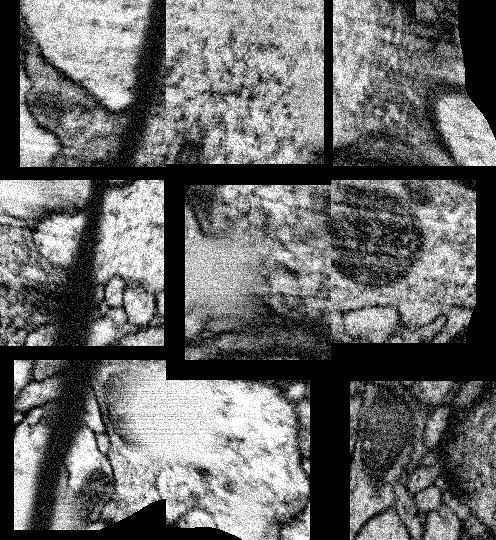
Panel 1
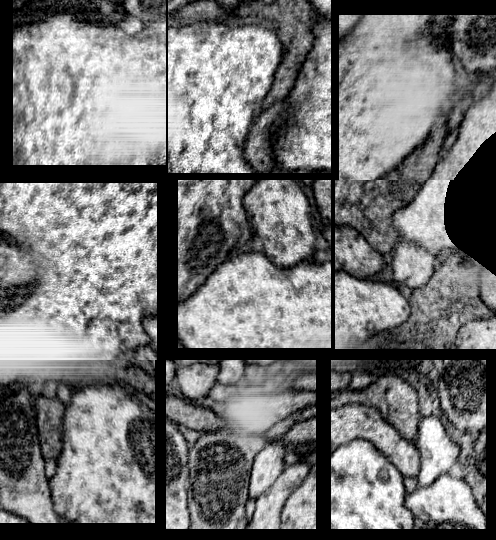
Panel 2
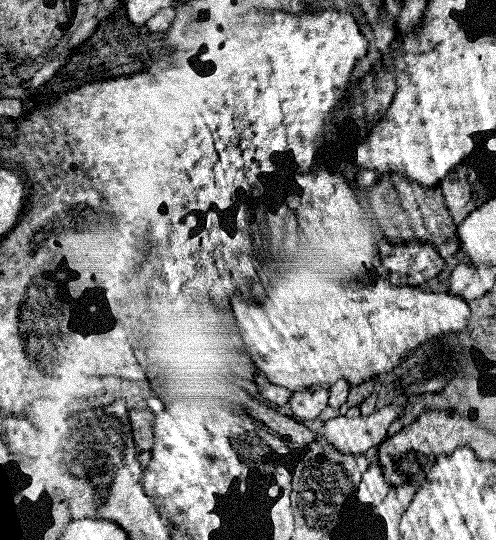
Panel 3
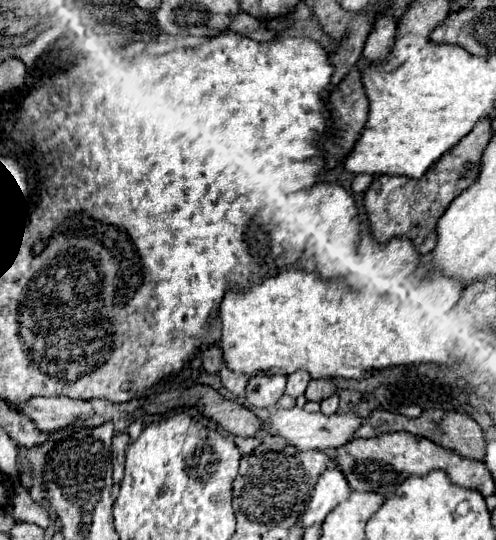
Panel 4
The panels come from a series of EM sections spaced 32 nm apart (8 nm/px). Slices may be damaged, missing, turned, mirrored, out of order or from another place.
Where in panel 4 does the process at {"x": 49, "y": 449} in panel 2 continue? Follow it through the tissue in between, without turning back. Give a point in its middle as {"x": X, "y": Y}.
{"x": 121, "y": 443}

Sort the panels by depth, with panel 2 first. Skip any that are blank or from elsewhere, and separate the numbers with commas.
2, 1, 3, 4

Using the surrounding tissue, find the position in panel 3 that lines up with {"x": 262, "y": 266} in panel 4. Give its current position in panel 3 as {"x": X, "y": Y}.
{"x": 267, "y": 256}

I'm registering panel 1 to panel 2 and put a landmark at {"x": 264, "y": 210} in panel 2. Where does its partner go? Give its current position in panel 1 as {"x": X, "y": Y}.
{"x": 159, "y": 136}

